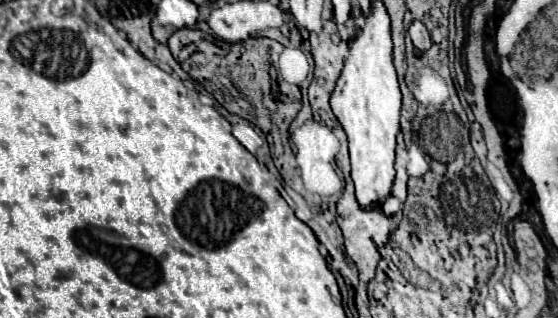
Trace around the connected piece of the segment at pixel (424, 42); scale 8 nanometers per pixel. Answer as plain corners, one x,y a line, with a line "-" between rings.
415,20
415,22
409,26
409,36
411,36
413,46
415,46
417,50
425,52
425,50
431,48
431,38
429,38
429,32
427,32
427,28
425,28
423,22
417,22
417,20

